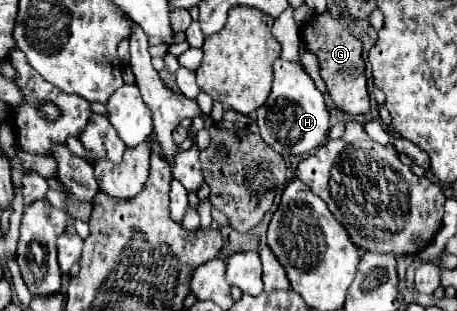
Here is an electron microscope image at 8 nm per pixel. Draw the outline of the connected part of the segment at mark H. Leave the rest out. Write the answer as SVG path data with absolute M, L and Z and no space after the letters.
M277 59L273 63L273 71L275 81L271 95L267 103L257 109L257 123L263 141L281 155L305 155L319 149L319 145L323 145L327 139L331 127L331 113L323 101L323 93L315 87L307 71L295 61Z

